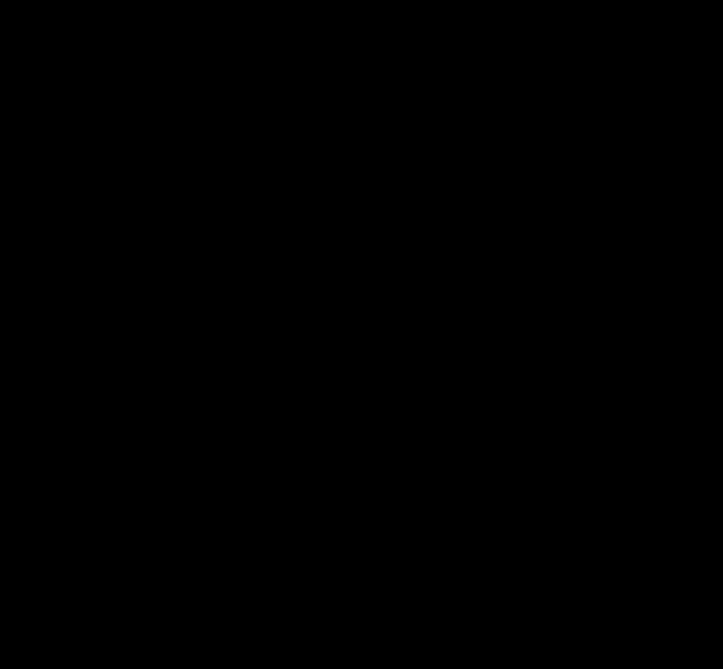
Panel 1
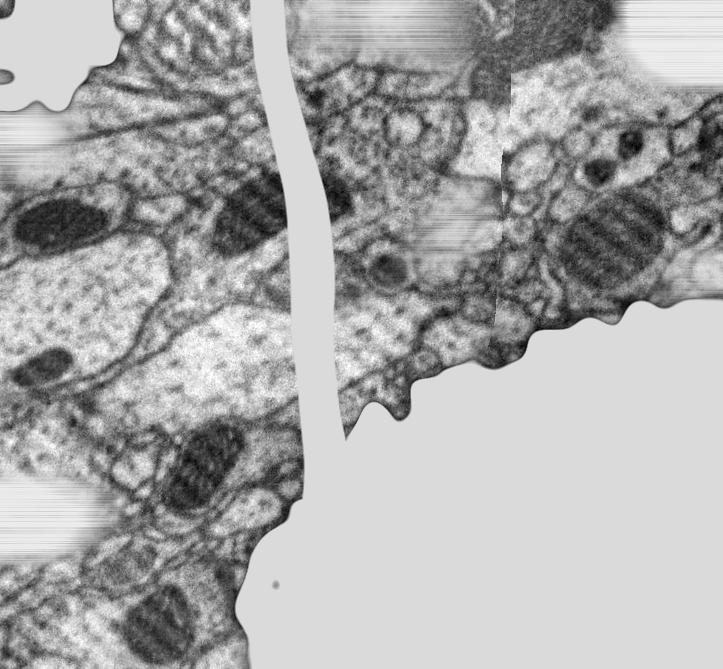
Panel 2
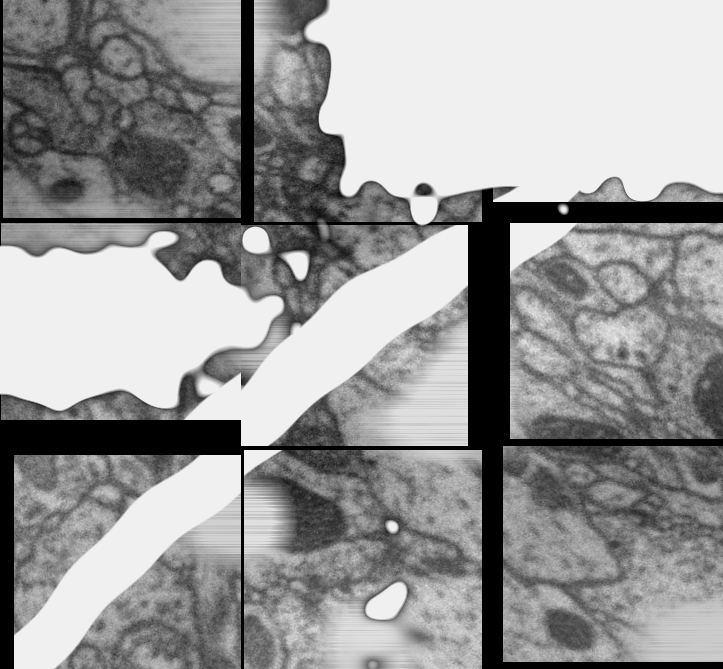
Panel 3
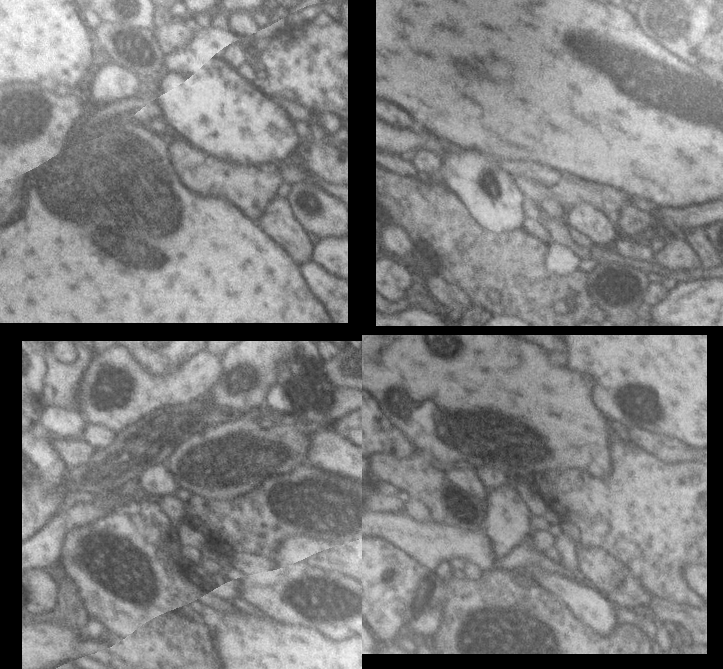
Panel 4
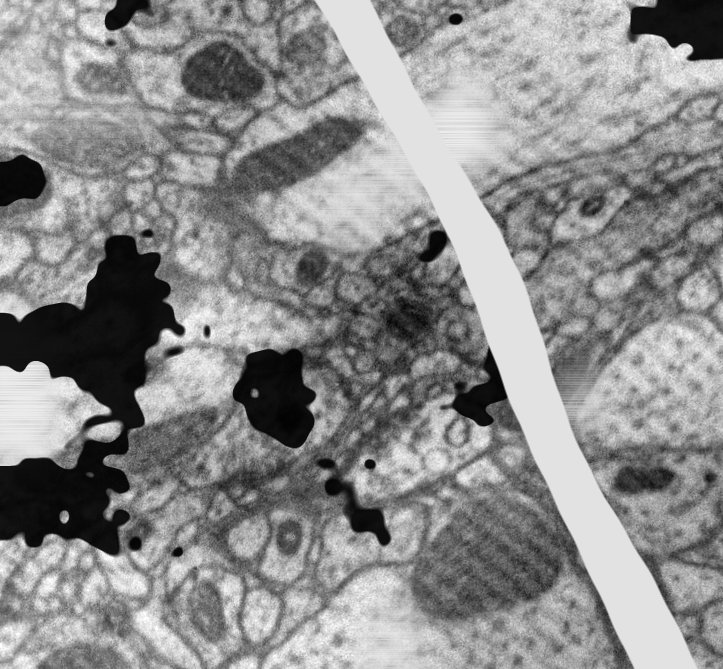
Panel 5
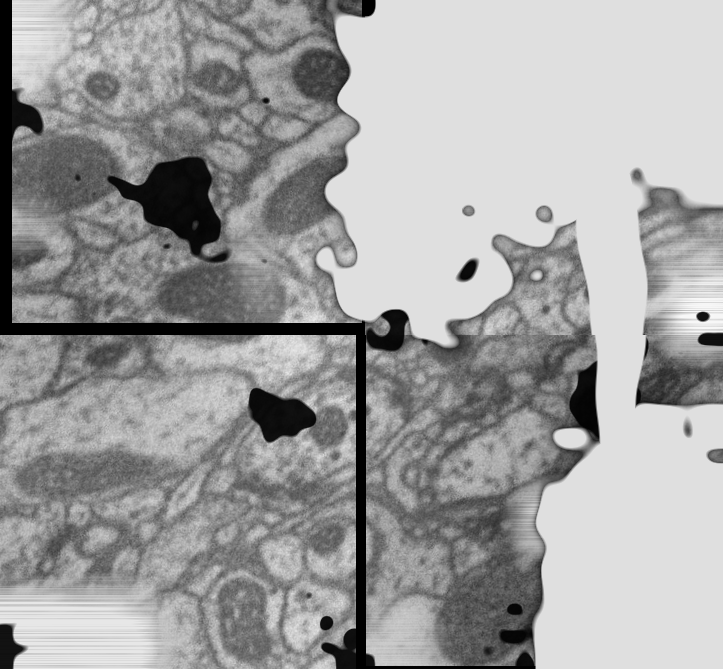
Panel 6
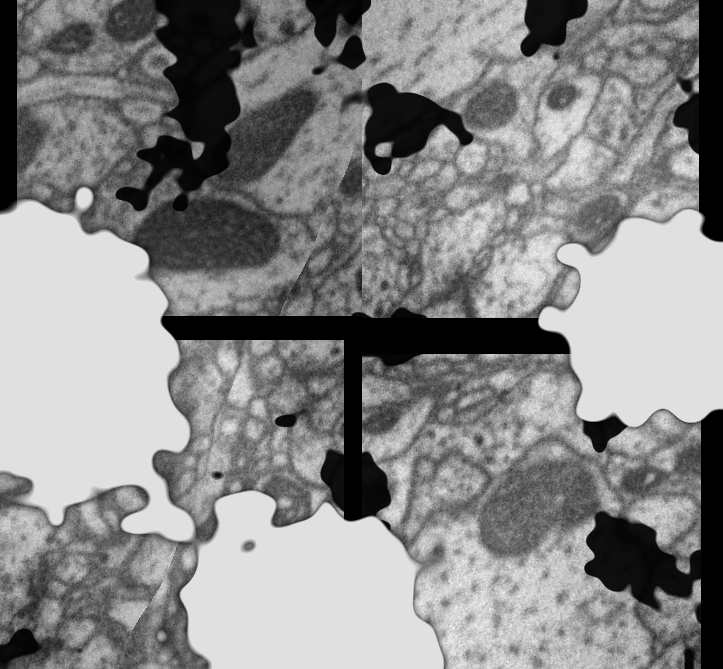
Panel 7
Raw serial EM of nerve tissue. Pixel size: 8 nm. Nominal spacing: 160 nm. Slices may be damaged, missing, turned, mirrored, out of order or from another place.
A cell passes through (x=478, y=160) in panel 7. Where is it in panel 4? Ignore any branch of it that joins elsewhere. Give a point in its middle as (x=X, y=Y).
(x=583, y=218)

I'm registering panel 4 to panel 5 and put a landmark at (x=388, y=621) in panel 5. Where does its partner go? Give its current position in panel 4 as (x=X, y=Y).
(x=216, y=263)

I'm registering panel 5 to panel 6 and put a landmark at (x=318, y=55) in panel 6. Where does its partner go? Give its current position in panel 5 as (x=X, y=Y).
(x=235, y=52)

